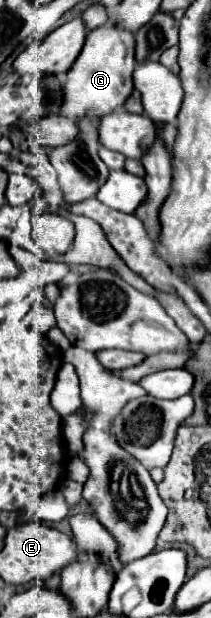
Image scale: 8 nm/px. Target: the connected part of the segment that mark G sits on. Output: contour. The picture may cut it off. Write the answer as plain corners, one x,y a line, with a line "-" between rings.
106,22
90,30
80,56
62,78
63,96
59,114
76,120
90,112
94,116
104,116
120,108
134,88
132,84
132,72
136,66
134,56
136,56
136,38
120,24

